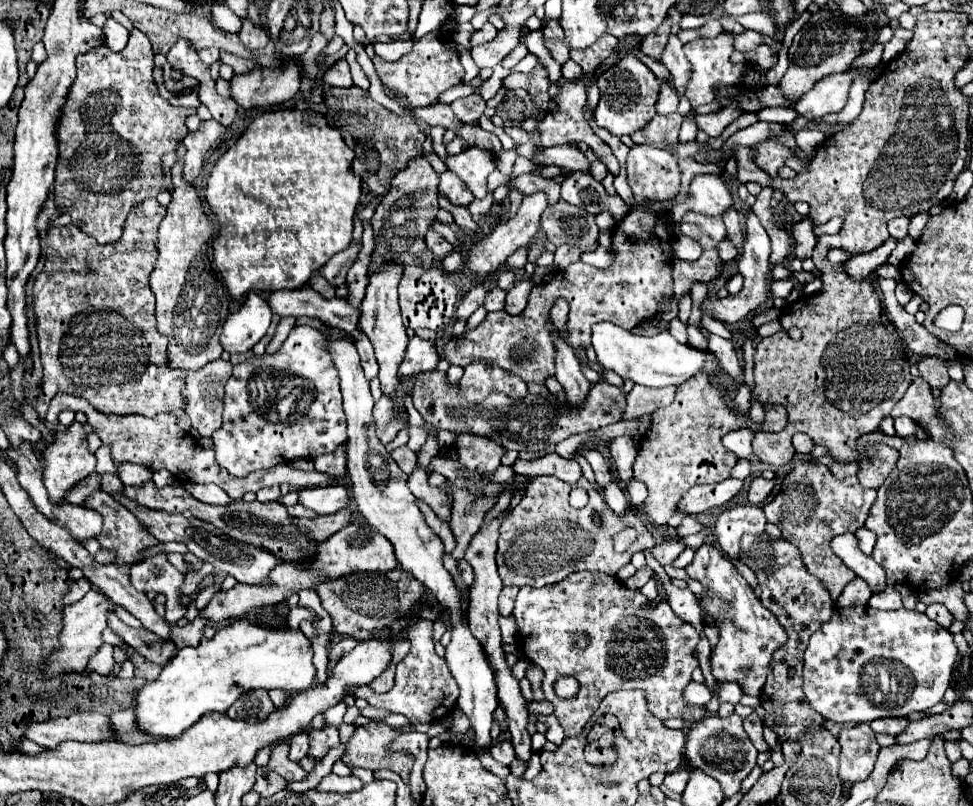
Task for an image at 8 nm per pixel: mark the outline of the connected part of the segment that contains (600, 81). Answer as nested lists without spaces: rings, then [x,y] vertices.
[[[631,53],[621,57],[611,69],[597,77],[597,87],[601,89],[601,99],[595,109],[595,121],[613,135],[631,135],[633,131],[645,127],[655,117],[655,101],[659,95],[661,81]]]

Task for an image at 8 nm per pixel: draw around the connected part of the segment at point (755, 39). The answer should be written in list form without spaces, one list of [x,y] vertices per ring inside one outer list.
[[[745,31],[743,35],[737,35],[735,37],[735,49],[741,51],[741,53],[753,51],[761,43],[763,43],[763,39],[761,39],[761,35],[757,31]]]

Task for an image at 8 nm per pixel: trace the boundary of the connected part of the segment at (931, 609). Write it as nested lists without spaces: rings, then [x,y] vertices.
[[[933,603],[933,605],[929,605],[927,611],[925,611],[925,615],[927,615],[929,619],[933,619],[935,623],[943,625],[943,627],[949,627],[951,621],[953,621],[953,615],[951,615],[949,609],[947,609],[945,605],[941,605],[941,603]]]

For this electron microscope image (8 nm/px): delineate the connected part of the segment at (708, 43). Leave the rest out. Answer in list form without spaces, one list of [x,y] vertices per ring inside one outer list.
[[[723,31],[715,39],[699,39],[699,41],[683,45],[685,57],[691,63],[691,75],[689,75],[689,81],[685,85],[685,95],[691,101],[693,109],[703,105],[703,103],[711,103],[717,97],[717,83],[737,83],[737,85],[743,83],[747,67],[745,67],[745,63],[731,61],[733,37],[735,35],[731,31]]]

